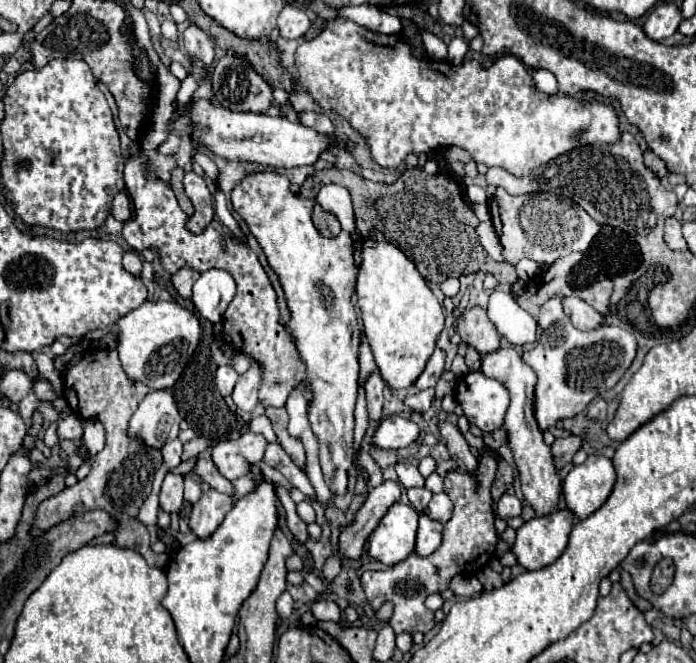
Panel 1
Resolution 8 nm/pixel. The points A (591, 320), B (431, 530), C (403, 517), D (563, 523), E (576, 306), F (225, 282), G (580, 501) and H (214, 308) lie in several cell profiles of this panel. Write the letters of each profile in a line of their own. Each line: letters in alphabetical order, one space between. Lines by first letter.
A E
B
C
D
F H
G

